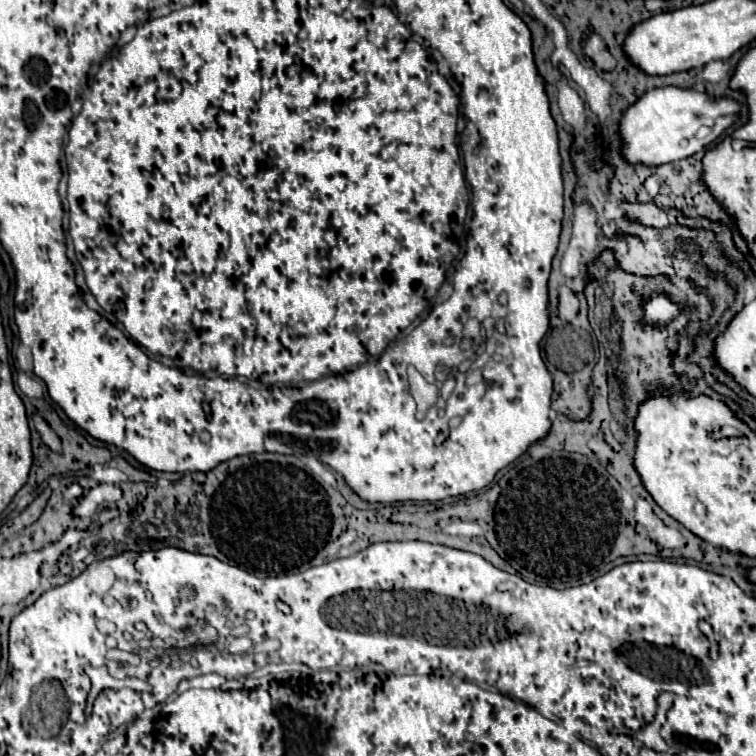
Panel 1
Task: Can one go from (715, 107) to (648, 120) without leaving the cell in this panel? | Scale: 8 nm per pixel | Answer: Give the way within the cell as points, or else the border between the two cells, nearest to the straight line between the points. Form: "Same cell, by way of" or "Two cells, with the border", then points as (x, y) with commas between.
Same cell, by way of (672, 108), (657, 122)

